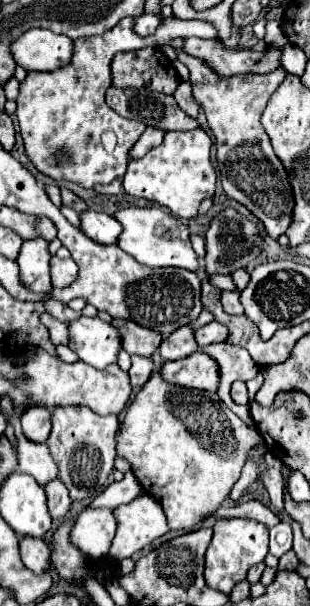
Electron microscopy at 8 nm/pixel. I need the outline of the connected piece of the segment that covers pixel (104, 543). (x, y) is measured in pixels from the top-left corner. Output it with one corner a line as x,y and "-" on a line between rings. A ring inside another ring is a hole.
87,507
77,517
77,523
71,531
71,541
83,553
91,555
93,559
99,559
107,555
115,529
117,529
117,523
115,523
113,509

